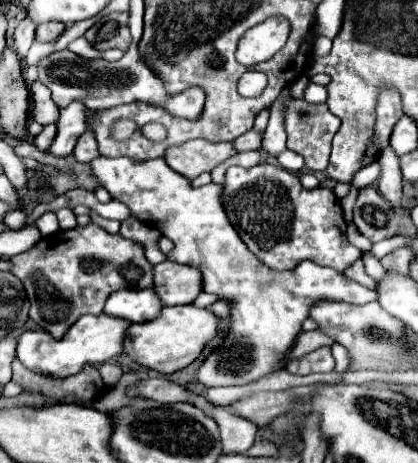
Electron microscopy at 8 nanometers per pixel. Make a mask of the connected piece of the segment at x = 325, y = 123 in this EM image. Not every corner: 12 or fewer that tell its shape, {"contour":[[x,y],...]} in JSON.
{"contour":[[325,103],[287,105],[287,149],[323,171],[339,119]]}

